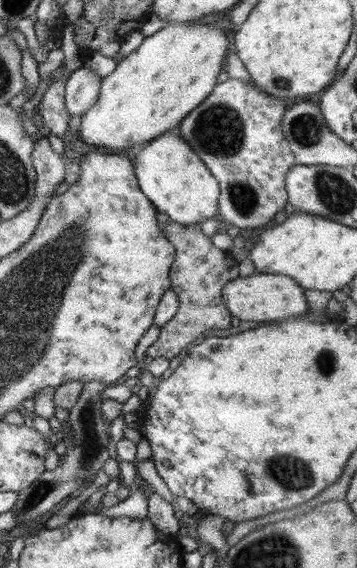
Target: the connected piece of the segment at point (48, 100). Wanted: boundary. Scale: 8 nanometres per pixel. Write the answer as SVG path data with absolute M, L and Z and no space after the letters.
M57 81L48 87L45 94L41 96L41 102L39 102L36 112L41 116L44 126L49 128L51 134L63 139L71 119L64 104L65 83Z

